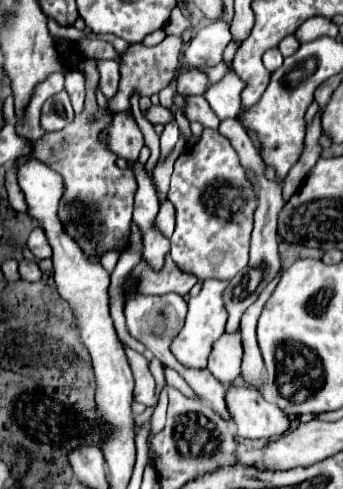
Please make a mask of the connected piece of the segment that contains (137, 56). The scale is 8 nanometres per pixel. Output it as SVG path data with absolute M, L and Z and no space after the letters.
M165 36L165 40L157 46L143 46L143 44L129 44L129 48L119 56L121 58L121 82L119 82L119 92L109 100L107 110L111 114L115 112L125 112L131 110L129 98L133 94L139 94L141 98L147 96L151 98L153 94L161 92L179 72L179 56L181 56L183 40L179 36Z

